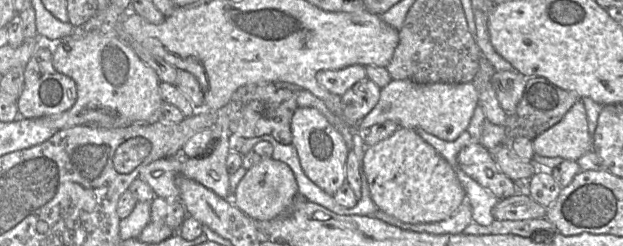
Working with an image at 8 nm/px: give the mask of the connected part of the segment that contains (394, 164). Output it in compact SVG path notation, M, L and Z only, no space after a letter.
M399 127L388 138L365 148L362 170L376 207L404 223L443 221L466 202L465 191L452 167L414 129Z

